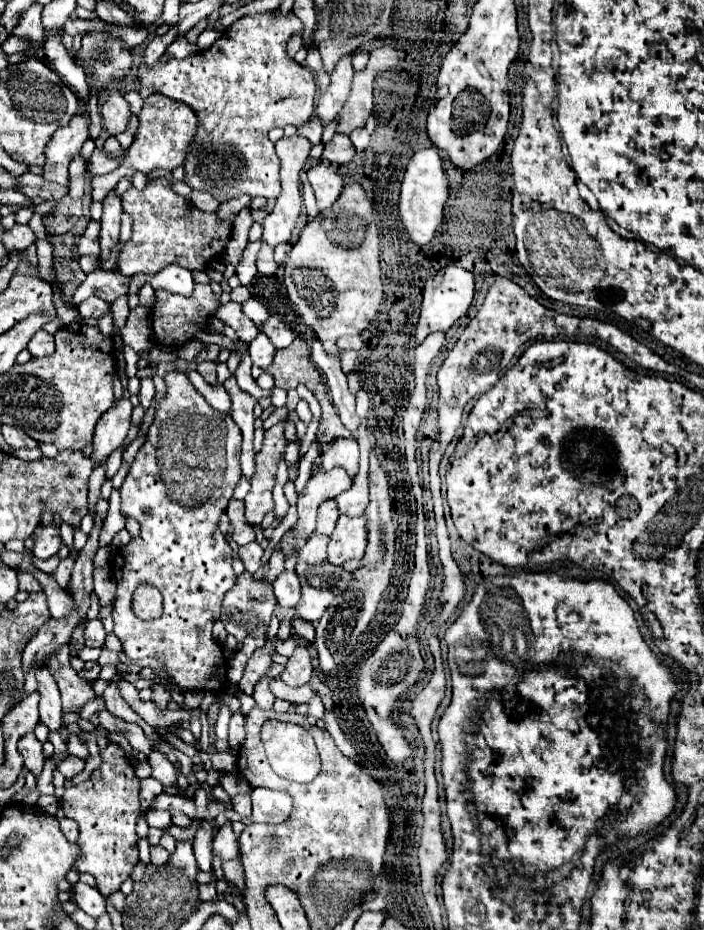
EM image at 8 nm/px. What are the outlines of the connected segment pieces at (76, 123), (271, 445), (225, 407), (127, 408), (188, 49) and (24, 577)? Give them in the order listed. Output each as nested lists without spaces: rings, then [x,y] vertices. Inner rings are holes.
[[[80,113],[66,127],[52,135],[52,139],[48,141],[48,149],[44,149],[46,163],[42,177],[46,181],[68,185],[68,165],[88,139],[88,123],[90,121],[86,113]]]
[[[284,421],[274,425],[264,433],[262,449],[256,453],[254,463],[254,477],[250,479],[252,489],[246,495],[246,523],[256,527],[262,523],[262,517],[266,511],[274,507],[272,501],[272,487],[274,487],[274,477],[276,477],[276,465],[286,451],[286,437],[284,437]]]
[[[188,369],[186,375],[188,375],[190,383],[196,387],[196,391],[202,393],[202,397],[204,397],[216,411],[220,411],[220,413],[228,413],[228,411],[230,411],[230,395],[226,393],[226,389],[224,389],[220,383],[214,385],[214,387],[208,385],[208,383],[204,381],[204,377],[202,377],[198,371],[194,371],[194,369]]]
[[[122,399],[116,407],[110,407],[100,417],[100,423],[96,425],[92,437],[92,453],[90,453],[94,467],[104,465],[110,453],[124,443],[126,433],[130,429],[130,415],[132,415],[132,403],[128,399]]]
[[[180,39],[180,41],[174,41],[168,49],[166,49],[166,53],[170,53],[170,55],[174,55],[176,59],[184,59],[184,57],[188,57],[188,55],[192,55],[192,53],[196,53],[198,51],[198,47],[194,45],[194,43],[190,43],[190,41],[186,41],[186,39]]]
[[[18,573],[18,581],[20,581],[20,591],[28,591],[28,593],[34,593],[34,591],[40,591],[40,583],[34,579],[34,575],[28,575],[28,573]]]

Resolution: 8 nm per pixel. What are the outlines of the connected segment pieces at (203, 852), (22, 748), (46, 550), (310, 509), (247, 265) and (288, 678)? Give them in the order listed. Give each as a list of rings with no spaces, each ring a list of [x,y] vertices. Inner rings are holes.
[[[202,821],[192,841],[196,863],[200,871],[212,871],[212,839],[214,839],[212,821]]]
[[[34,733],[24,735],[18,743],[18,751],[24,757],[26,769],[38,777],[44,767],[44,755],[42,755],[42,743],[36,739],[36,735]]]
[[[54,523],[48,525],[48,527],[38,525],[36,531],[32,533],[32,537],[34,537],[34,549],[32,549],[32,553],[38,559],[50,559],[52,555],[58,553],[60,543],[62,543],[60,531],[58,531],[58,527]]]
[[[334,467],[332,471],[318,471],[310,477],[304,491],[298,495],[298,521],[292,531],[288,531],[282,541],[284,547],[290,547],[284,551],[286,557],[292,555],[292,551],[298,553],[298,549],[306,543],[306,539],[316,529],[316,509],[322,501],[334,499],[338,493],[352,487],[352,479],[342,467]],[[290,551],[290,553],[288,553]]]
[[[262,241],[248,243],[248,247],[244,249],[242,259],[236,267],[236,273],[238,273],[238,278],[243,286],[251,285],[252,281],[257,277],[256,257],[260,245],[262,245]],[[242,275],[244,275],[246,279],[244,279]]]
[[[298,645],[294,653],[288,657],[286,669],[280,673],[280,679],[292,687],[306,685],[312,677],[312,659],[304,645]]]

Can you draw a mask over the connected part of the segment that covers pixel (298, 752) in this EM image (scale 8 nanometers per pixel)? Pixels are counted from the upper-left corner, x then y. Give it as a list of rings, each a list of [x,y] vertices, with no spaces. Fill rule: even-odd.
[[[276,720],[266,721],[261,730],[261,739],[264,749],[266,749],[266,757],[270,761],[270,767],[280,777],[296,781],[296,783],[308,783],[320,773],[320,757],[318,757],[314,739],[300,725],[280,723],[280,721]]]

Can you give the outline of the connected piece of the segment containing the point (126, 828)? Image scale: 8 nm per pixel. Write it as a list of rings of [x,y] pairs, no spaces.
[[[108,743],[108,747],[100,751],[100,757],[102,763],[92,771],[92,777],[78,787],[66,789],[60,805],[66,817],[74,819],[80,829],[76,841],[80,847],[80,859],[74,863],[74,869],[78,873],[94,875],[98,891],[106,897],[120,889],[122,881],[130,877],[130,871],[138,863],[136,823],[140,817],[140,779],[122,747]]]

